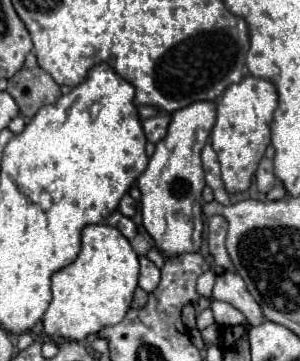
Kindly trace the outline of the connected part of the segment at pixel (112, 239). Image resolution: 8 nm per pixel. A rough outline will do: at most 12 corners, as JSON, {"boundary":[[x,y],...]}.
{"boundary":[[88,225],[52,275],[44,331],[84,341],[130,309],[138,255]]}

